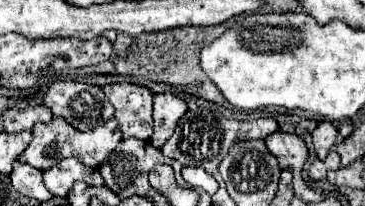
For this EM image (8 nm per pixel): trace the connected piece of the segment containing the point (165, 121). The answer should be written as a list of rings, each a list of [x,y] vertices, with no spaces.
[[[155,94],[155,110],[153,110],[153,136],[151,136],[151,146],[161,148],[167,138],[171,138],[177,120],[187,112],[185,100],[181,100],[175,94]]]

